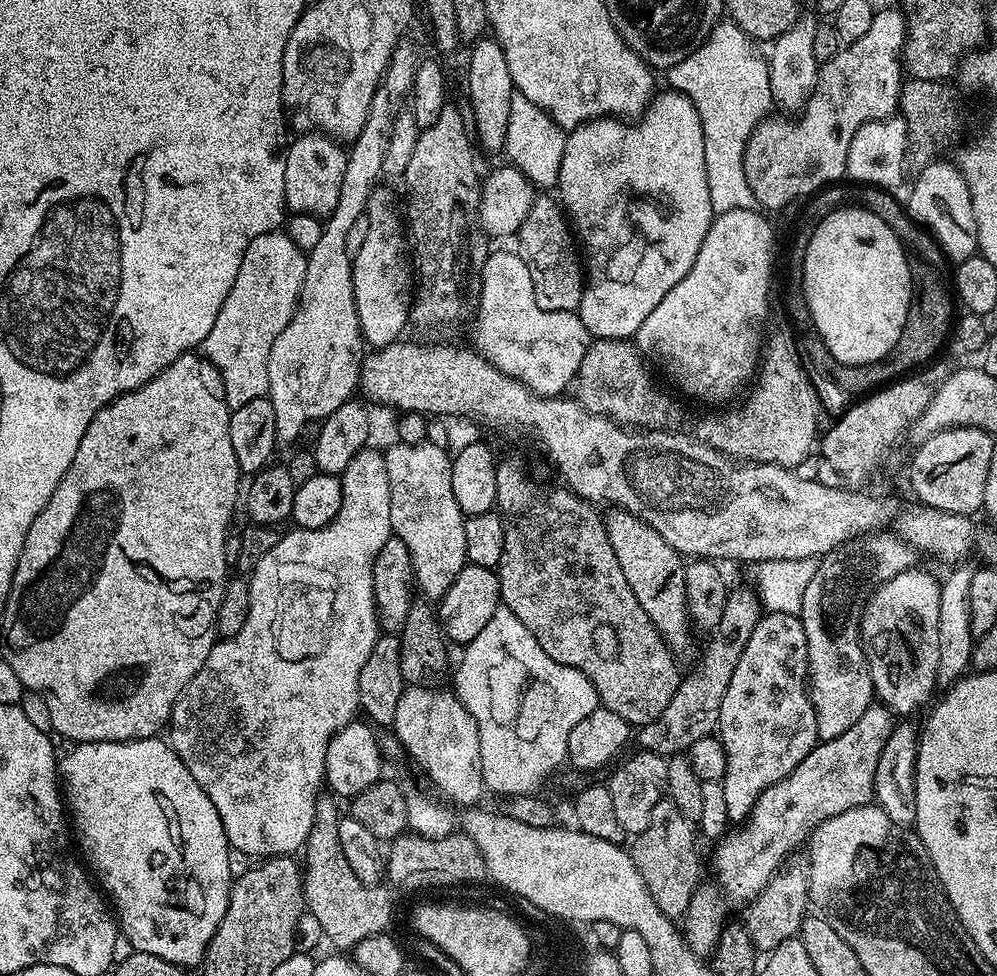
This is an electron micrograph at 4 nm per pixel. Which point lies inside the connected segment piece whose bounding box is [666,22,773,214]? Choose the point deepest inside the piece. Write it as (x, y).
(726, 78)

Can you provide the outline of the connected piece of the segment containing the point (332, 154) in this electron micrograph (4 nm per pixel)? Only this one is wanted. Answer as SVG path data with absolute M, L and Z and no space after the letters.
M312 130L300 134L284 153L286 162L286 186L284 198L289 209L305 212L308 216L327 218L338 206L338 194L342 194L342 178L346 174L347 151L331 136Z

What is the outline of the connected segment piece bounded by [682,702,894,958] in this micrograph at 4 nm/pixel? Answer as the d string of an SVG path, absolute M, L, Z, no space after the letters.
M879 702L872 703L866 714L862 714L862 718L846 730L846 734L817 743L791 774L770 785L756 799L748 819L737 827L740 829L729 831L715 845L712 872L716 875L716 884L701 883L682 917L682 931L689 950L702 958L711 957L729 919L728 904L744 906L752 902L772 876L781 871L782 865L789 859L787 856L799 844L801 847L826 818L873 803L878 758L893 727L893 713Z

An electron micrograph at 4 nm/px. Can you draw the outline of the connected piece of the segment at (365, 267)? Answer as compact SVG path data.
M383 186L372 189L368 199L368 229L366 242L362 242L362 250L352 258L351 281L354 286L354 302L360 323L360 333L373 349L385 348L388 344L397 343L404 332L404 327L409 327L412 301L414 299L414 264L410 259L410 244L406 239L406 224L402 219L402 212L396 209L396 200L392 192Z

